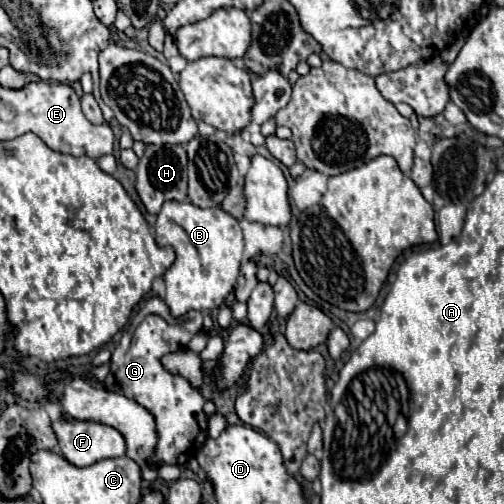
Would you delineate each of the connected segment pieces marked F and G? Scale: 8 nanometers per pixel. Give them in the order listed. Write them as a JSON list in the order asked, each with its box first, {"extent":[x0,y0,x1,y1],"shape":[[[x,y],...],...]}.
[{"extent":[51,417,125,467],"shape":[[[59,417],[51,425],[59,439],[61,455],[77,467],[87,467],[101,459],[125,455],[123,435],[109,425],[67,417]]]},{"extent":[105,297,207,467],"shape":[[[151,297],[145,301],[145,305],[139,309],[133,323],[125,331],[129,335],[123,337],[121,345],[111,355],[111,373],[105,379],[105,387],[129,399],[135,399],[155,417],[159,441],[149,461],[149,465],[153,467],[159,467],[161,463],[185,465],[187,459],[193,455],[193,441],[207,439],[207,415],[203,413],[205,399],[195,387],[187,383],[187,379],[171,375],[159,363],[159,359],[165,353],[179,351],[199,331],[201,331],[199,311],[193,311],[183,319],[173,319],[167,305],[159,297]]]}]

